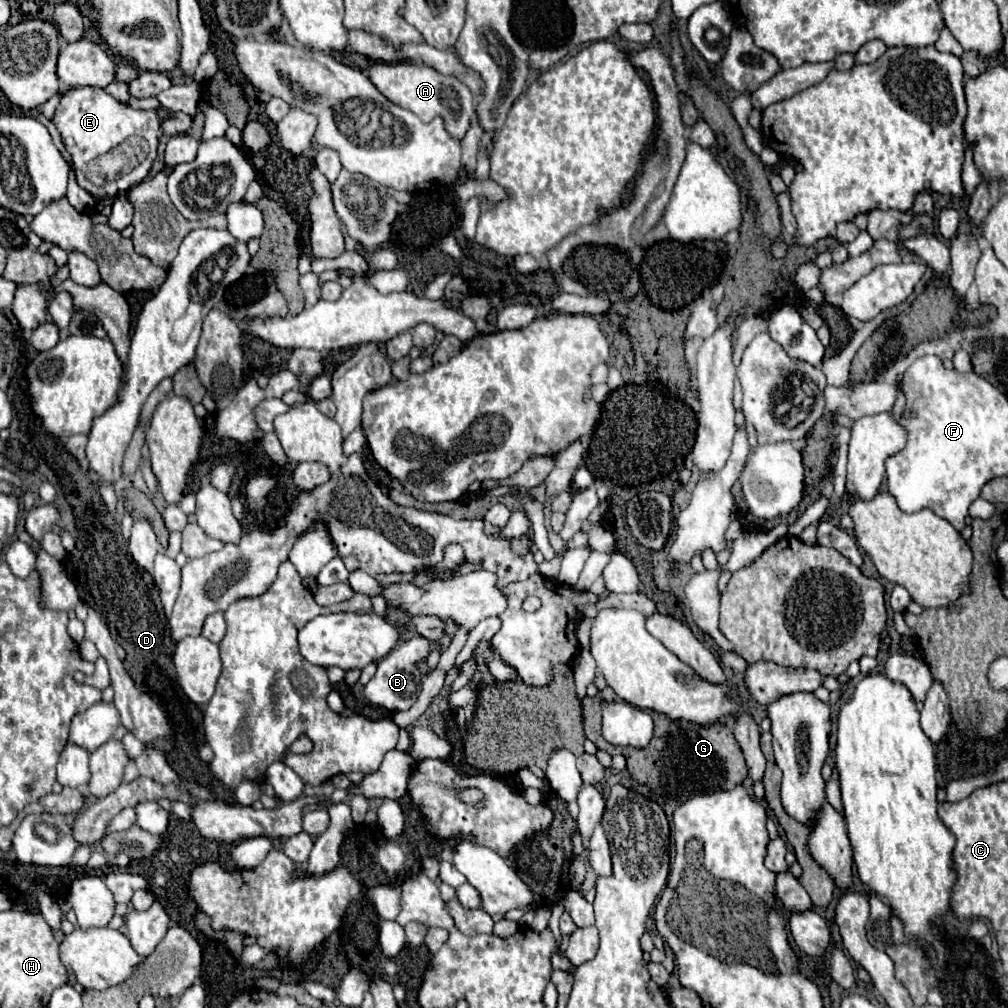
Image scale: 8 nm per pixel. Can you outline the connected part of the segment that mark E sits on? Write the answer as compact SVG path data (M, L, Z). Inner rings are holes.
M74 87L74 89L68 89L58 107L56 107L56 113L52 117L52 123L56 125L60 137L62 137L62 143L66 147L66 151L70 153L72 157L72 167L74 167L74 173L76 173L76 181L82 189L86 189L94 199L104 199L104 197L114 197L118 195L120 191L128 191L132 185L138 185L150 171L152 167L152 161L156 159L156 147L158 147L158 135L160 135L160 121L158 121L158 115L154 109L150 111L140 111L140 109L132 109L130 105L124 105L120 101L116 101L114 97L106 95L102 89L98 87ZM132 135L138 135L142 139L148 141L150 145L150 153L148 157L138 163L132 171L124 173L122 177L118 177L116 181L112 183L106 183L102 187L96 187L92 185L84 171L86 171L86 165L112 151L116 145L120 145L126 137L132 137Z

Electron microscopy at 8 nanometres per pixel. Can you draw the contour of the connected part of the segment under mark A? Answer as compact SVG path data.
M376 61L368 69L368 77L376 85L376 89L392 103L414 111L424 123L432 121L436 115L442 115L446 119L448 133L458 139L464 137L474 111L474 97L468 87L464 87L464 83L460 83L460 79L456 79L454 75L440 75L434 67L428 67L424 63Z

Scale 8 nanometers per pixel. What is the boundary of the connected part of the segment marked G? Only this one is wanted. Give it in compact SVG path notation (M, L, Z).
M602 691L596 699L584 697L582 709L584 709L584 731L586 737L596 743L598 749L608 751L610 755L624 755L626 757L626 769L632 777L632 783L648 785L650 791L664 799L672 799L678 805L692 799L692 795L712 793L712 791L732 791L732 787L738 787L748 777L748 767L744 761L744 755L740 751L738 741L732 735L732 729L728 725L710 725L710 727L698 727L686 721L672 721L662 713L650 711L654 719L654 737L648 747L636 749L636 747L614 747L602 737L602 711L600 711L600 699L608 699L608 691Z

